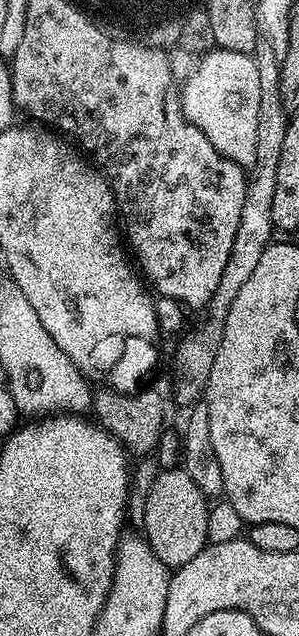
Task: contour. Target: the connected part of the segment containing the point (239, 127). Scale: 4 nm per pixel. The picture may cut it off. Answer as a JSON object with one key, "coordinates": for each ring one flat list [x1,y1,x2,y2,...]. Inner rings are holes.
{"coordinates":[[212,47,188,82,183,82,182,104,189,123,198,127,223,157,251,170,258,139,258,67,249,54]]}

